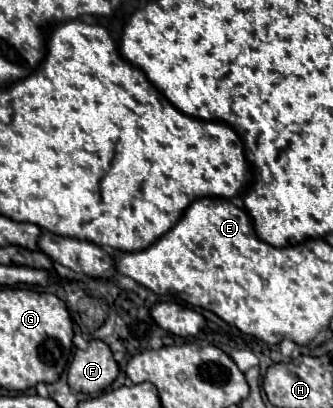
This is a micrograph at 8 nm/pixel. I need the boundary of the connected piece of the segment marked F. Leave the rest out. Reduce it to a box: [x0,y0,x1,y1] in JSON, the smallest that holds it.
[68,340,118,392]

